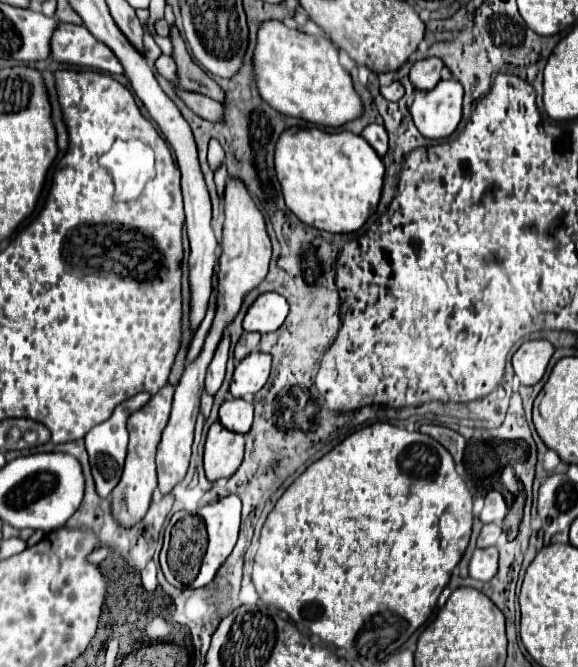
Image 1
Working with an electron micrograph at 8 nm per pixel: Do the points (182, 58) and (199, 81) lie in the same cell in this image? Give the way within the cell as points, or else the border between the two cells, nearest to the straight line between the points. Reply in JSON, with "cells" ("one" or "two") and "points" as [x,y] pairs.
{"cells":"one","points":[[187,73]]}

